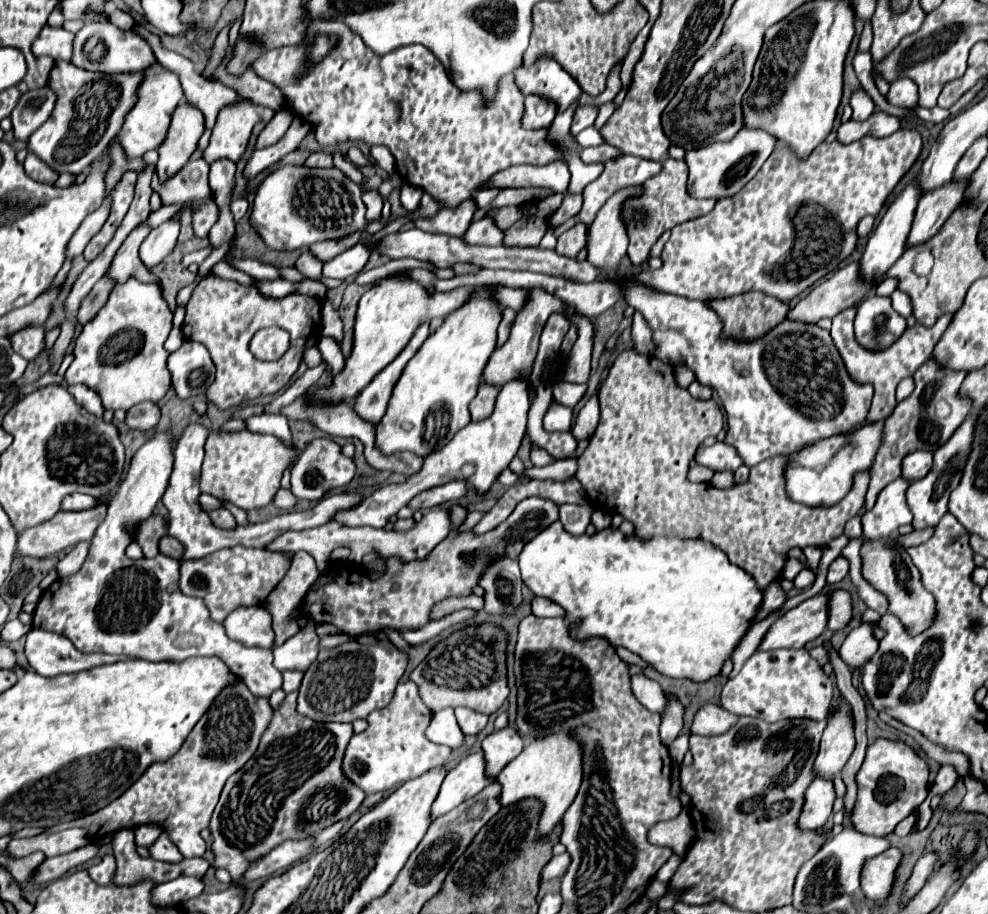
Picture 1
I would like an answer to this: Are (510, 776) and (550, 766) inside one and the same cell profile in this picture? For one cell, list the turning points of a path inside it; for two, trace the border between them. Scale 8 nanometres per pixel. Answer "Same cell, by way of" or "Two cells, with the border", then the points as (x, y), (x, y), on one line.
Same cell, by way of (530, 769)

